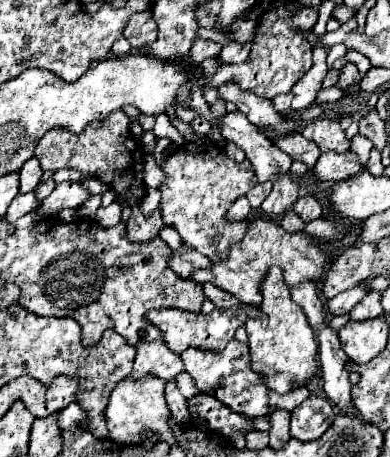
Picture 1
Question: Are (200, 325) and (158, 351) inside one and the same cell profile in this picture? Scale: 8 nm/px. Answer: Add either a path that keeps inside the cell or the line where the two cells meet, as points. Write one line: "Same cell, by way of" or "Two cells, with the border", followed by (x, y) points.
Two cells, with the border (163, 339), (164, 342), (166, 342), (166, 344), (170, 347), (170, 350), (173, 350), (174, 352), (176, 352), (176, 354), (180, 355)

